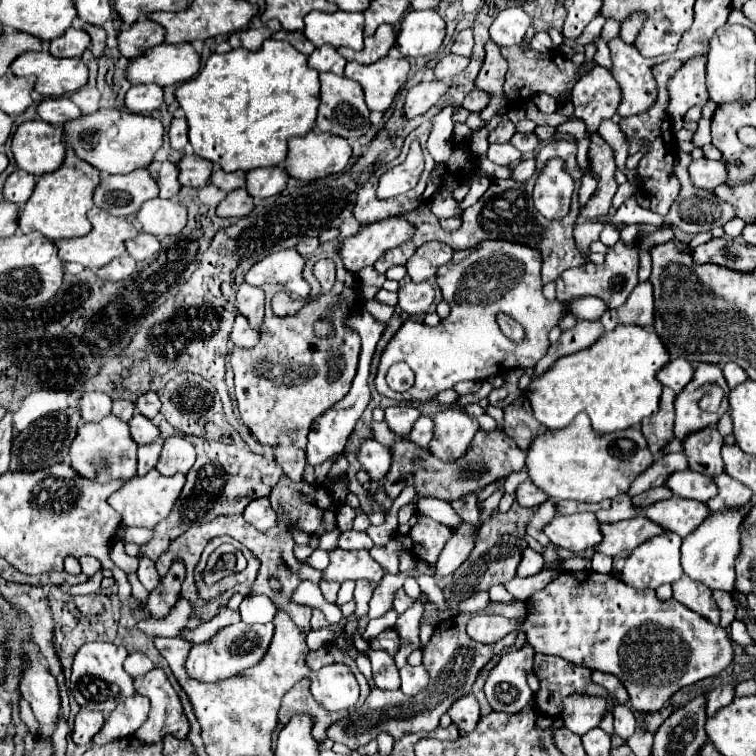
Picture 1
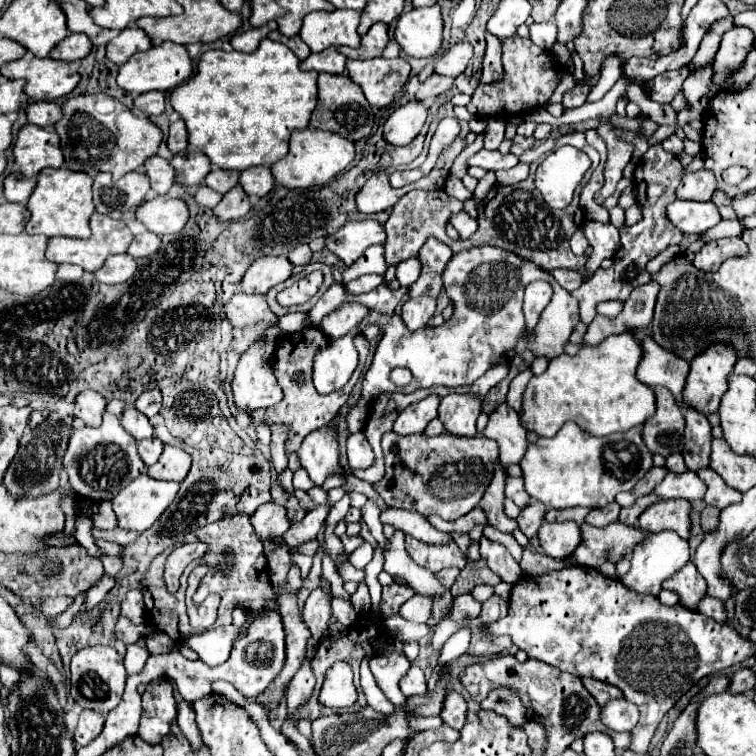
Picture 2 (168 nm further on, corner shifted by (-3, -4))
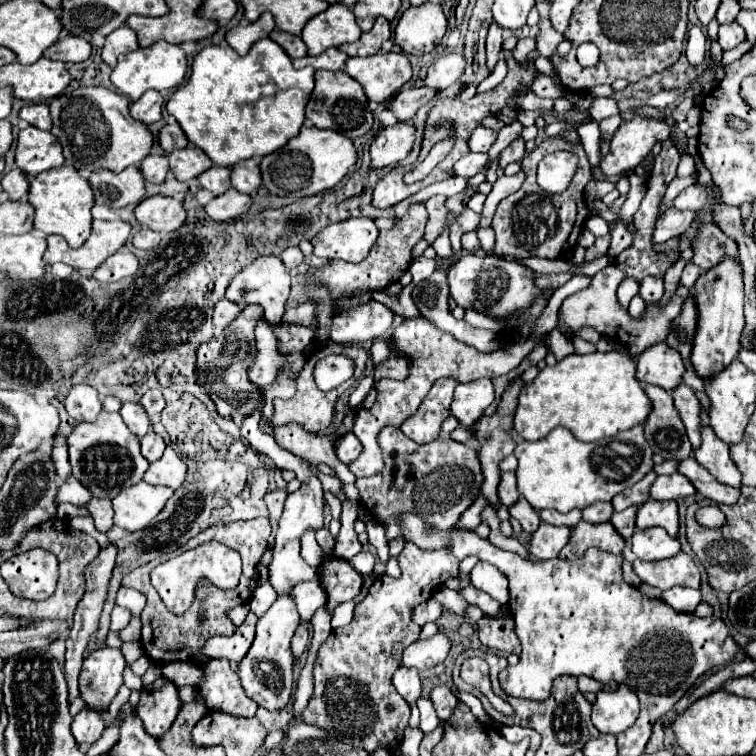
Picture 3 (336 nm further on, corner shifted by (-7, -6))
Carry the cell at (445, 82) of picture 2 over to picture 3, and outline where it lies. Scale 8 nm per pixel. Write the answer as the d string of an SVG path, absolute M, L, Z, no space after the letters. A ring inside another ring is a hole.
M412 87L406 91L396 93L396 97L392 97L388 101L388 109L396 115L398 121L410 121L414 117L414 113L426 103L430 101L438 91L432 91L428 87Z

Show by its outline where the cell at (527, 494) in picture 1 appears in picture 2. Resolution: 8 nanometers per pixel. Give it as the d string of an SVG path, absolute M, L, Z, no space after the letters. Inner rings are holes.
M508 477L506 479L506 497L512 499L520 509L524 509L526 505L530 505L530 497L524 489L524 481L516 479L516 477Z

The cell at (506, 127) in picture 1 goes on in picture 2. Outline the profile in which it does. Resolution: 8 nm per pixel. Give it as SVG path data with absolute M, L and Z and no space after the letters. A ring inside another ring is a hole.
M492 117L488 119L486 137L484 137L484 149L498 149L498 145L504 141L504 119Z

